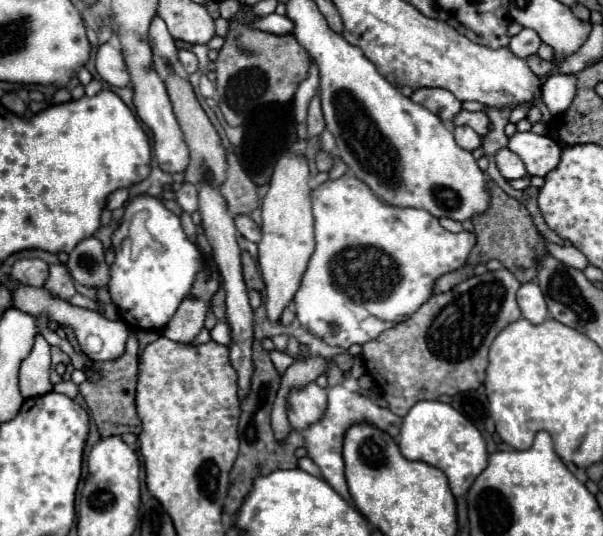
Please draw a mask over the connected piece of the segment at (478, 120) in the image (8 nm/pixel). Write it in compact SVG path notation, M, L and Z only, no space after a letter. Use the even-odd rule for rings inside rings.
M462 109L452 123L454 123L454 125L468 125L468 127L472 127L478 135L486 135L488 129L490 129L490 119L488 119L488 115L486 115L484 111L480 111L480 113L470 113L470 111L464 111L464 109Z

